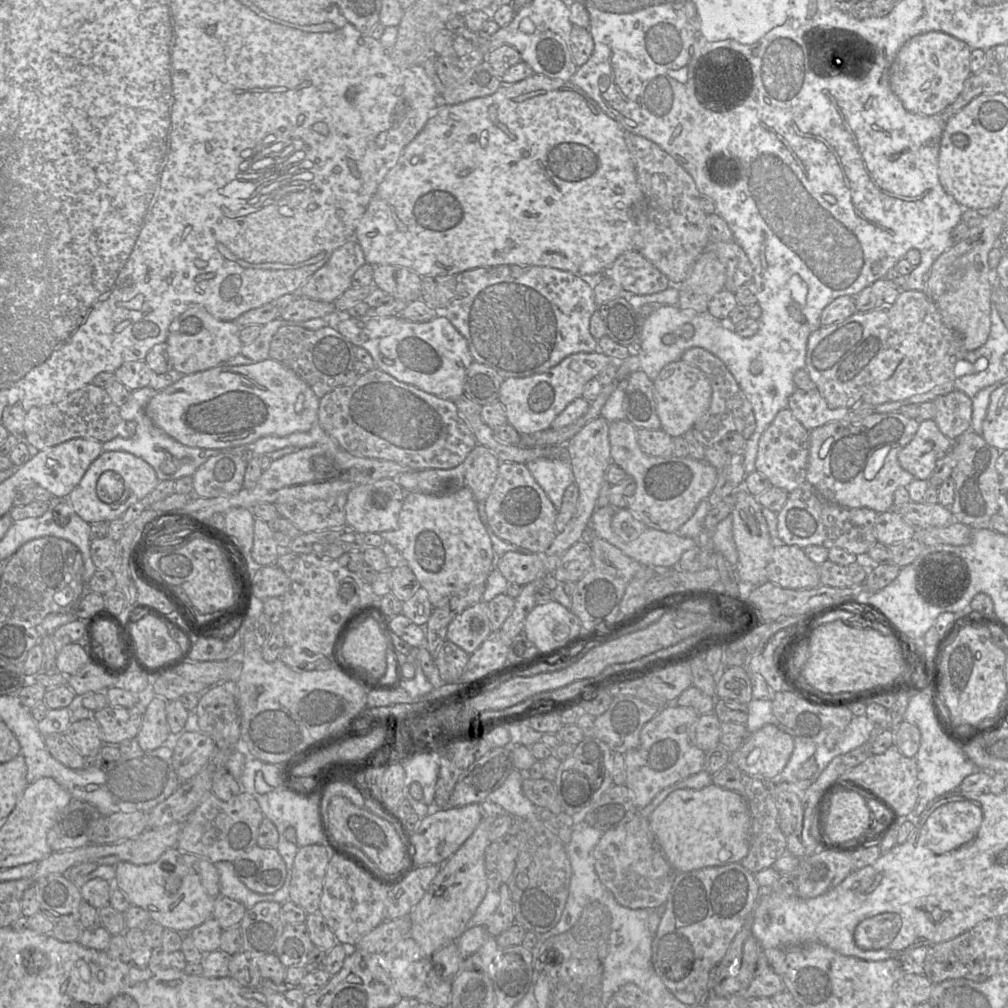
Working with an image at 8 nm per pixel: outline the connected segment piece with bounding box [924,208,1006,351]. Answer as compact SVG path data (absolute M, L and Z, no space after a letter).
M994 208L979 224L970 227L961 241L942 253L924 275L926 294L935 303L944 324L960 334L966 351L983 346L990 334L992 301L988 255L997 246L1005 224L1006 214Z

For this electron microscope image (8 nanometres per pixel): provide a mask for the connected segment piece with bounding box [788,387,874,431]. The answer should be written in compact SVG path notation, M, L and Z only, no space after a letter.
M797 387L789 397L788 408L809 431L845 417L864 417L874 413L874 406L871 404L858 404L849 408L830 408L818 389L806 391Z

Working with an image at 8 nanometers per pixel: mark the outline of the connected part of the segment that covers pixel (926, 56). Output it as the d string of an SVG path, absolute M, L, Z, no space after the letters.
M928 31L907 40L899 49L889 70L891 90L904 108L913 114L935 115L952 104L971 75L971 47L942 31Z

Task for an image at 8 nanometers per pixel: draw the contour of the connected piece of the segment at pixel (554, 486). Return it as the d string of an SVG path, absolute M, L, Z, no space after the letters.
M566 454L555 459L538 458L525 465L547 494L555 509L559 511L565 490L572 483L575 483L572 466Z

